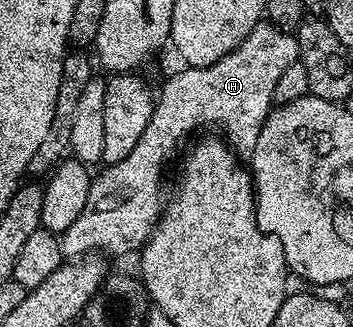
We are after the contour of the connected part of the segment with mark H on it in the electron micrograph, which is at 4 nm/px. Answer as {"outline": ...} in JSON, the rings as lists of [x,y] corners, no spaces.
{"outline":[[[261,21],[229,55],[222,57],[214,65],[185,66],[184,71],[174,72],[165,81],[164,88],[155,96],[150,125],[146,125],[138,145],[134,145],[134,150],[128,156],[122,157],[122,161],[107,164],[103,168],[105,171],[93,178],[82,213],[78,213],[78,218],[74,221],[74,225],[70,225],[70,229],[59,232],[60,248],[65,260],[75,261],[93,253],[103,253],[105,256],[128,255],[131,251],[136,253],[143,248],[151,237],[166,203],[164,166],[175,157],[180,142],[187,135],[192,135],[203,127],[217,127],[221,131],[219,134],[237,156],[251,157],[254,145],[258,145],[258,133],[262,133],[262,125],[274,106],[272,102],[274,84],[278,82],[278,77],[282,77],[286,65],[297,62],[299,57],[300,46],[291,30],[281,29],[271,21]]]}

